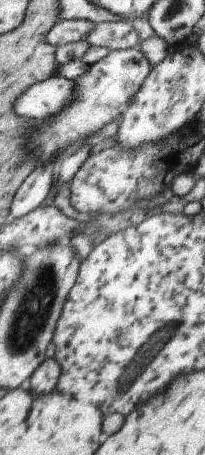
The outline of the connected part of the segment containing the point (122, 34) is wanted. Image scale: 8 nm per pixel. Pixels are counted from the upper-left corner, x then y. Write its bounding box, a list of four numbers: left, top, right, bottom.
[86,21,138,51]

